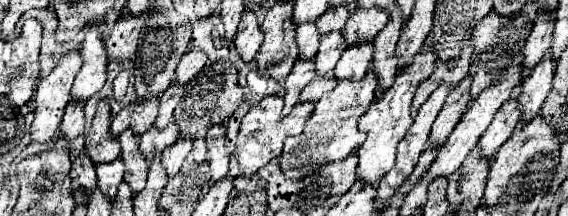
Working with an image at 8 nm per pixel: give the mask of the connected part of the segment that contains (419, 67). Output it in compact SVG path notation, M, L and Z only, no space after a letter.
M424 48L422 54L418 54L418 62L414 62L414 66L410 66L410 70L406 70L406 74L398 74L396 82L390 86L390 90L386 90L386 94L382 94L382 98L378 102L374 102L368 108L368 112L360 118L358 128L368 134L366 142L362 146L358 146L358 150L356 150L356 156L358 156L356 174L358 174L360 182L378 184L386 176L390 166L394 166L396 144L412 124L412 116L410 116L412 96L414 96L418 84L422 80L426 80L430 76L430 72L434 72L434 68L436 68L436 56L432 54L430 48L428 50Z

